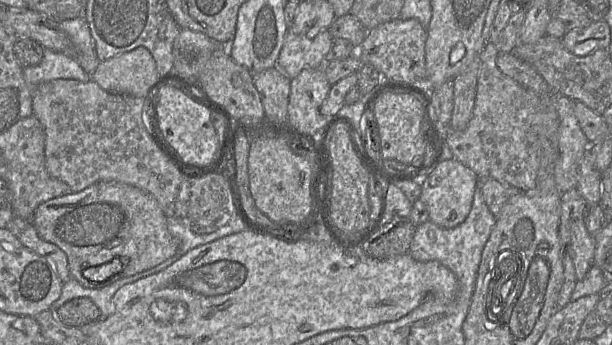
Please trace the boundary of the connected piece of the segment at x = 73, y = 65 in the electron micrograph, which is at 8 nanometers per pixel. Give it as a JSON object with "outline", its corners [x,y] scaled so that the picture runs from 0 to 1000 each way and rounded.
{"outline":[[[72,139],[70,168],[62,188],[38,194],[41,246],[31,267],[31,342],[54,333],[52,281],[69,238],[88,229],[123,229],[144,238],[149,217],[136,203],[124,171],[103,154]]]}

